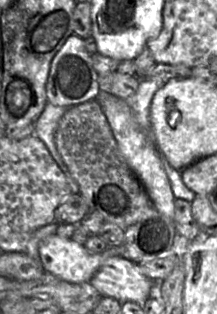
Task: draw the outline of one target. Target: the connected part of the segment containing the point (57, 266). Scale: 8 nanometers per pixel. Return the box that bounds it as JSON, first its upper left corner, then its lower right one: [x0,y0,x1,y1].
[39,234,110,283]

